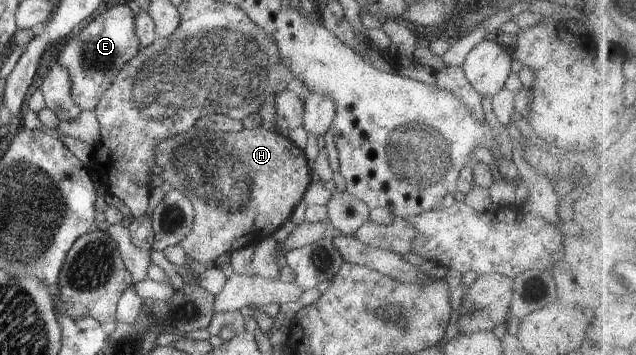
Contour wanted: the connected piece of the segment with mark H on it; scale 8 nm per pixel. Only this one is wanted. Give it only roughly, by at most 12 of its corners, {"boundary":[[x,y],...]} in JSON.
{"boundary":[[259,126],[156,146],[194,206],[179,242],[214,262],[283,226],[312,175]]}

